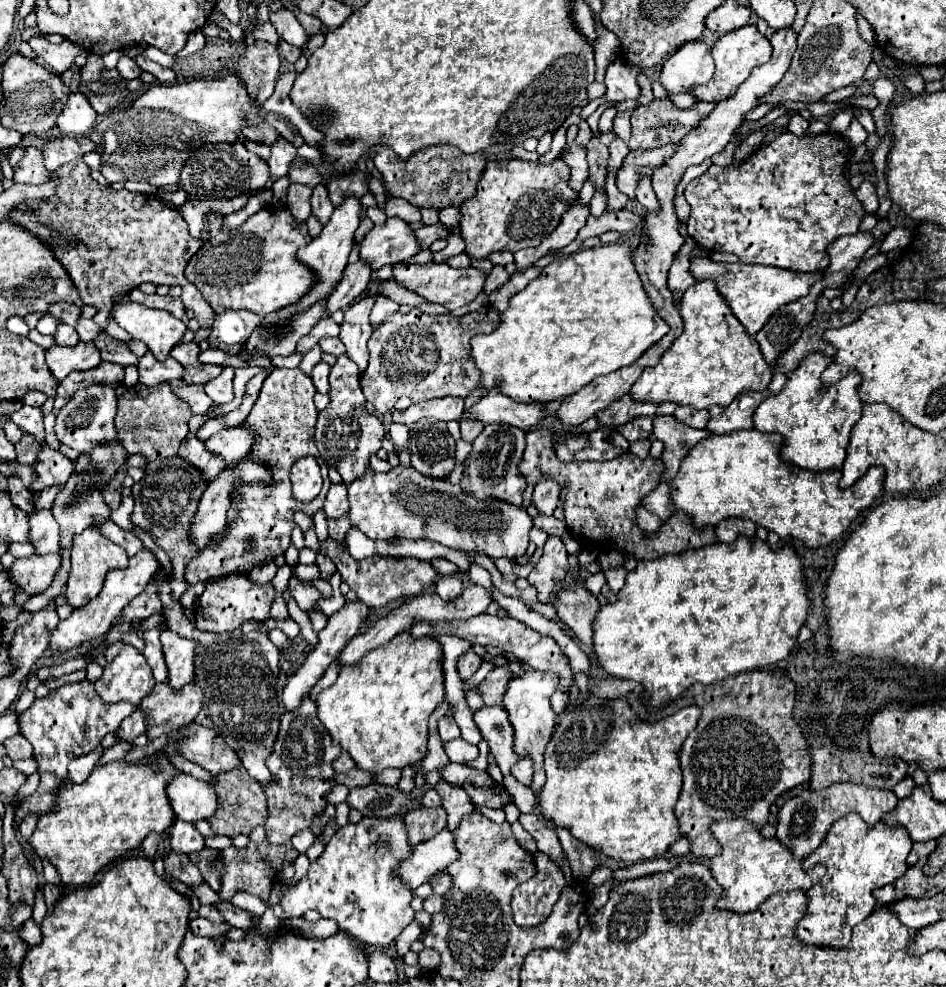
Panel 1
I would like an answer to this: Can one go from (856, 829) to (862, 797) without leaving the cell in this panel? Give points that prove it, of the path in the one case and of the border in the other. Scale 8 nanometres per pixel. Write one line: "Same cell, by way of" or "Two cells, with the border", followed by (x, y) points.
Two cells, with the border (803, 861), (819, 848), (819, 845), (828, 835), (830, 826), (848, 814), (856, 813), (864, 820), (868, 828), (881, 823)

